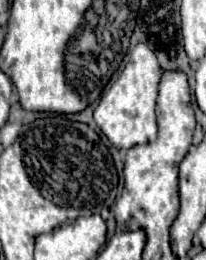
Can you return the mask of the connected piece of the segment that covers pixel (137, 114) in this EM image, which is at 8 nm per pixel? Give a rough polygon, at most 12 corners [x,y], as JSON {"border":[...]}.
{"border":[[140,42],[94,120],[116,148],[156,140],[162,68]]}

